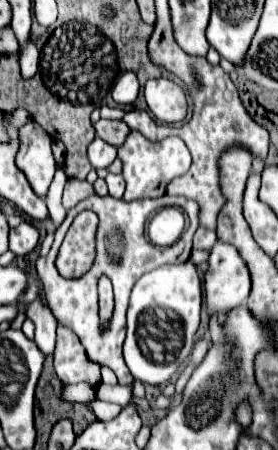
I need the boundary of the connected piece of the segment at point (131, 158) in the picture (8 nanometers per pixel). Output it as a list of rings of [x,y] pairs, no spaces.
[[[139,131],[129,133],[125,145],[119,147],[119,159],[123,161],[123,177],[127,181],[127,191],[123,195],[125,201],[165,195],[167,183],[179,175],[185,175],[191,165],[189,149],[179,137],[167,137],[159,143],[151,143]]]

